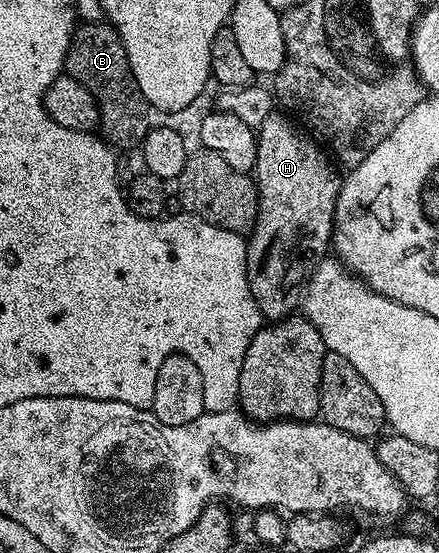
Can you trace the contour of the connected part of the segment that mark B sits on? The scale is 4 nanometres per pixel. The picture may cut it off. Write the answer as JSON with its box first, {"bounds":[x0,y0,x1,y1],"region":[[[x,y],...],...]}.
{"bounds":[65,21,149,152],"region":[[[106,21],[80,22],[71,35],[65,71],[77,81],[81,81],[81,85],[85,85],[89,93],[93,93],[99,106],[98,130],[102,138],[120,152],[131,151],[134,147],[136,150],[149,130],[149,104],[137,85],[137,77],[133,77],[125,45],[115,28]]]}

